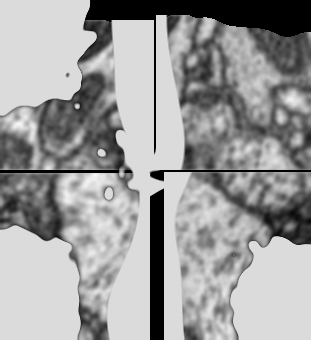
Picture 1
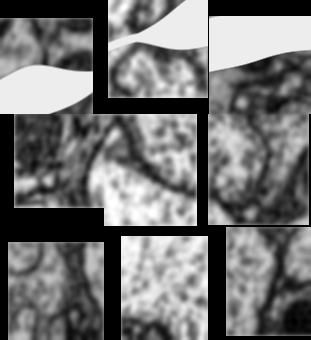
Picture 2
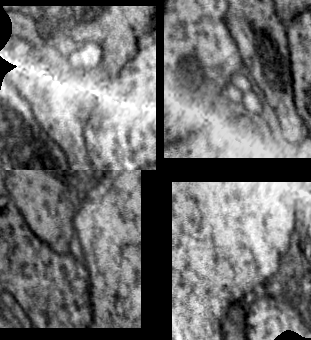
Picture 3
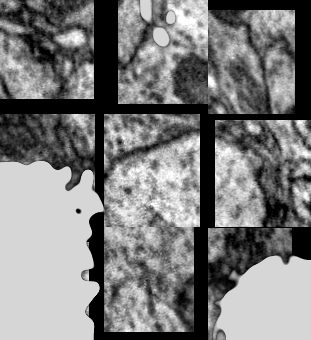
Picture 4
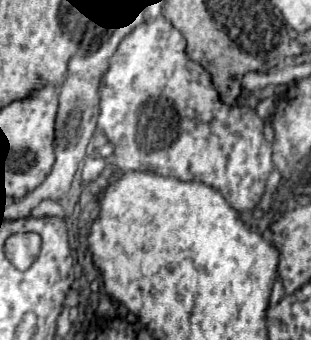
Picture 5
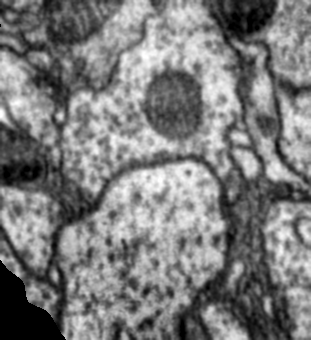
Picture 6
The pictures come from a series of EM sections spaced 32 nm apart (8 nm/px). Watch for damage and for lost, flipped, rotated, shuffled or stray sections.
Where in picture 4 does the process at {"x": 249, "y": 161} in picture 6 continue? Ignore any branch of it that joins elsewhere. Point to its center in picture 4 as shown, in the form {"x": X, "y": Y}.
{"x": 253, "y": 128}

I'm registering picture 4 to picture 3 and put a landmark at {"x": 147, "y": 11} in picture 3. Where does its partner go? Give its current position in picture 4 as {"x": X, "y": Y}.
{"x": 159, "y": 0}

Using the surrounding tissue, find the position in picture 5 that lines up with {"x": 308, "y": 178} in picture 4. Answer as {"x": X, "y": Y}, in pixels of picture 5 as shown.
{"x": 44, "y": 216}

